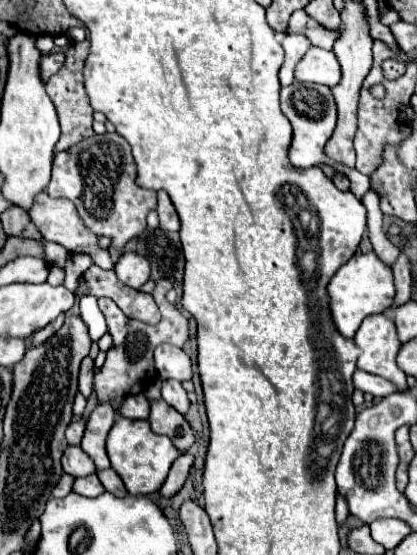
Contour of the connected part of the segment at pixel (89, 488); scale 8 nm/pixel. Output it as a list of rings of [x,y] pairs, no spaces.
[[[93,473],[93,475],[87,475],[87,477],[75,479],[73,491],[79,493],[79,495],[85,495],[85,497],[97,497],[97,495],[101,495],[105,489],[101,487],[99,477]]]

